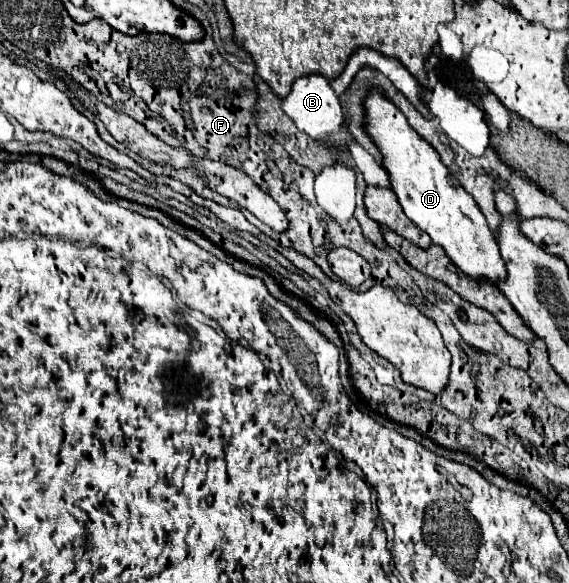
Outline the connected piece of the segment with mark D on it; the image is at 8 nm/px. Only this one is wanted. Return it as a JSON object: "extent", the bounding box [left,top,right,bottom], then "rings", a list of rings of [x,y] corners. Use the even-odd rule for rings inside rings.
{"extent":[366,90,506,284],"rings":[[[374,90],[366,102],[366,132],[372,136],[372,140],[376,142],[376,146],[380,148],[382,156],[384,156],[384,168],[390,176],[392,182],[392,190],[398,196],[398,202],[404,210],[404,214],[422,230],[426,232],[434,244],[442,246],[446,256],[470,278],[476,282],[488,282],[488,284],[498,284],[500,280],[506,278],[506,266],[504,260],[500,256],[498,250],[498,242],[492,234],[492,230],[488,228],[488,222],[484,218],[484,214],[480,212],[480,208],[476,206],[474,198],[454,180],[450,178],[448,168],[440,162],[440,156],[434,148],[430,148],[430,144],[426,144],[426,140],[422,140],[412,128],[410,124],[406,124],[406,118],[402,116],[402,112],[398,112],[398,108],[394,108],[394,104],[390,100],[384,98],[382,92]]]}

